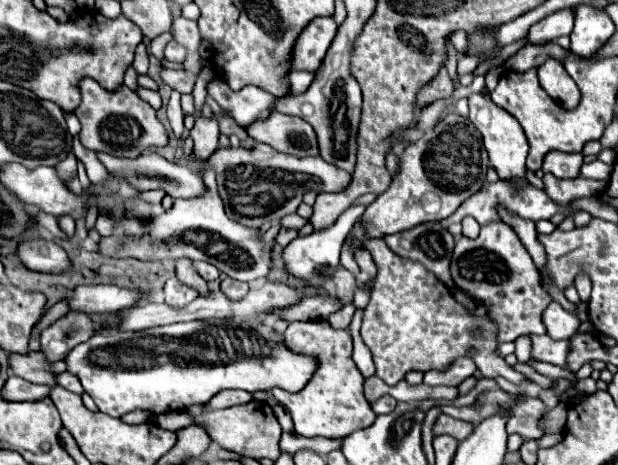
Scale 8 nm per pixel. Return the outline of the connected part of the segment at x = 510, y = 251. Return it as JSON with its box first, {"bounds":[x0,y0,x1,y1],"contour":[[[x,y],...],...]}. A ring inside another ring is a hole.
{"bounds":[450,222,552,342],"contour":[[[492,222],[480,230],[478,238],[458,236],[450,274],[460,290],[486,306],[488,318],[496,322],[498,342],[514,342],[522,334],[544,334],[542,312],[552,298],[542,286],[540,272],[512,226]]]}

